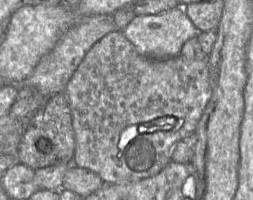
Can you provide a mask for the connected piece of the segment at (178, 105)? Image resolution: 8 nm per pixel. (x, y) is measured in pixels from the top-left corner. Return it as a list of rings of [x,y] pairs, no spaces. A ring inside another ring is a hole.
[[[116,29],[90,48],[68,81],[64,95],[70,107],[75,135],[74,165],[94,172],[105,183],[125,183],[152,177],[172,160],[174,145],[195,132],[202,113],[211,99],[208,57],[203,60],[191,60],[180,54],[167,59],[151,59],[139,54],[122,31]],[[167,116],[176,118],[176,123],[171,128],[161,128],[169,126],[167,121],[161,121],[162,124],[152,122]],[[134,125],[138,126],[137,134],[133,136],[128,134],[125,137],[127,128]]]

